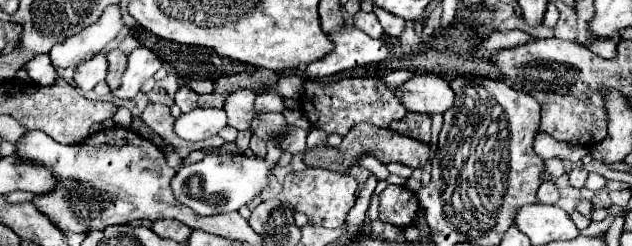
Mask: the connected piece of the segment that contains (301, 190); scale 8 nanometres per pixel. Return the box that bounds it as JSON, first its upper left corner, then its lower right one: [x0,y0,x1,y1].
[283,167,359,229]

